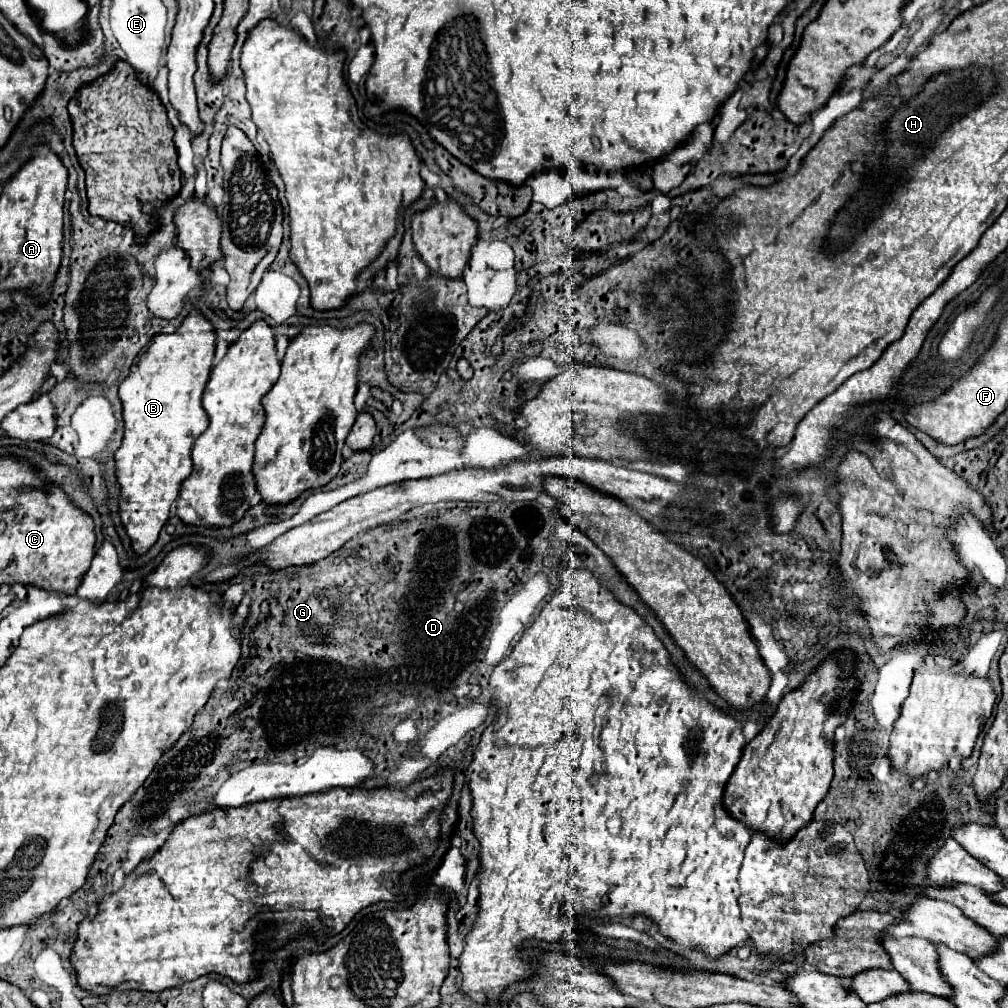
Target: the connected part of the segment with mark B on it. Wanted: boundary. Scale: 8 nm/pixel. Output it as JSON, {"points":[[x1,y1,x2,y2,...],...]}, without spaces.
{"points":[[192,310,174,334,156,334,142,350,142,358,132,364,128,378,120,384,120,400,124,406,124,440,116,452,116,476,122,488,120,518,132,538,136,554,144,554,158,538,168,520,170,506,178,498,180,484,192,472,190,452,194,440,208,428,208,416,202,408,202,390,208,382,216,348,216,330,212,322,198,310]]}

